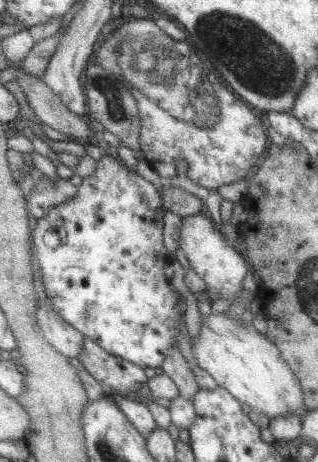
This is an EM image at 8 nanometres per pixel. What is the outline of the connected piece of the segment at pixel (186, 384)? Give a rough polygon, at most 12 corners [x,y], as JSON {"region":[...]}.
{"region":[[174,350],[161,366],[178,387],[178,395],[194,399],[198,385],[191,366]]}

